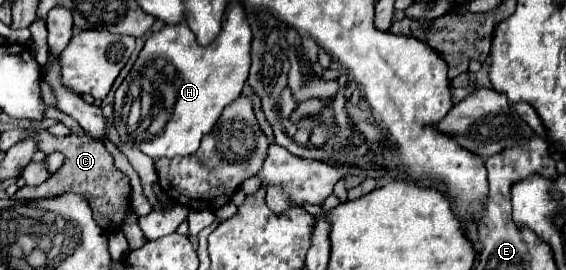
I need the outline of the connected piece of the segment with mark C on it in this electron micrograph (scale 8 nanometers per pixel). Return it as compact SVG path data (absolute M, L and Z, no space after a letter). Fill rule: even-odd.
M39 130L31 138L35 138L39 142L39 150L42 152L61 152L61 154L65 154L63 166L55 174L51 174L43 184L39 184L35 188L35 194L39 198L55 198L55 196L73 192L73 194L81 194L91 204L99 202L99 208L93 208L95 222L107 234L119 232L123 222L131 214L129 212L129 208L131 208L131 184L129 184L129 178L121 170L115 168L113 156L107 152L103 142L99 142L95 138L89 138L89 136L77 136L77 134L57 138L57 136L47 134L45 130Z

